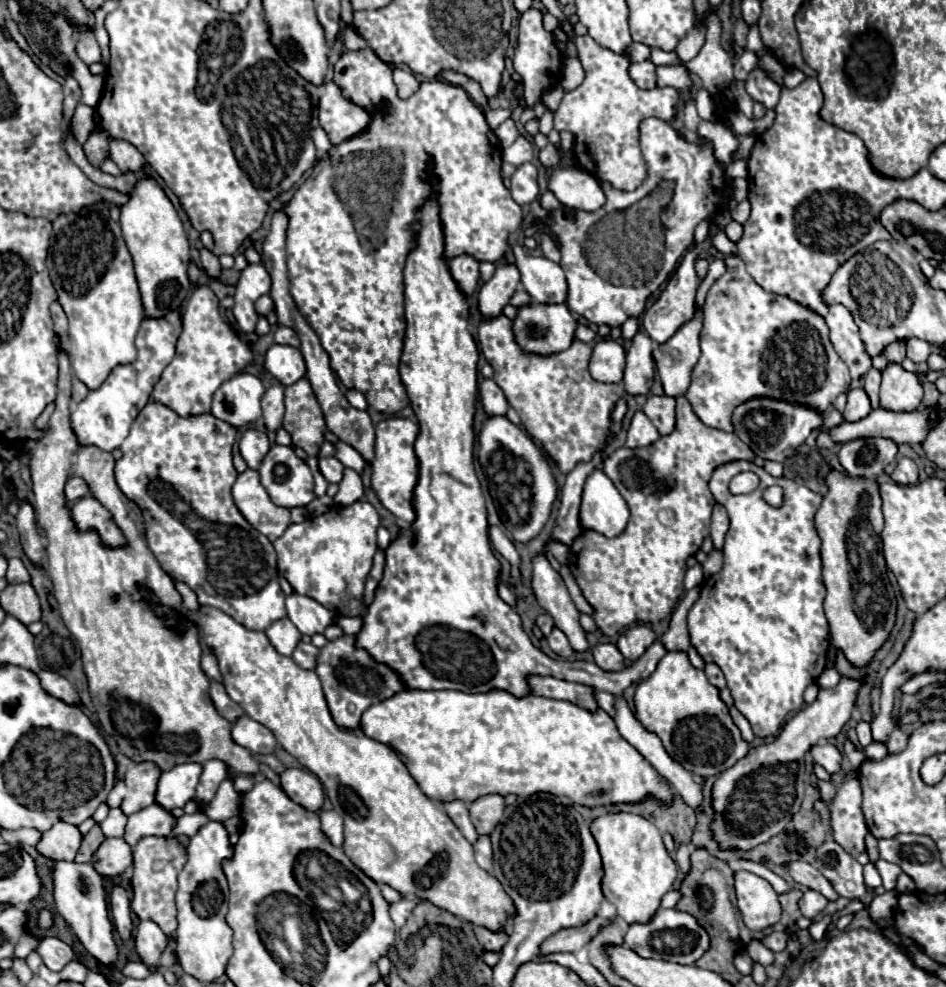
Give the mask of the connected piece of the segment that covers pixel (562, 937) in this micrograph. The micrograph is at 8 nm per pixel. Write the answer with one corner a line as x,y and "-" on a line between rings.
594,917
590,923
582,925
582,927
570,927
564,931
558,931
556,935
550,935
542,945
540,945
540,953
554,953
554,951
578,951
584,945
588,945
592,941
592,937
602,929
610,925
610,919
606,917

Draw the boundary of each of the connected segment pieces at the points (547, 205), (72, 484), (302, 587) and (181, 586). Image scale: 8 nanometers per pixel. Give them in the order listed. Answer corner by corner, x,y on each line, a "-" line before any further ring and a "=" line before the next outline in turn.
544,191
542,195
540,195
540,205
548,211
548,213
552,213
552,211
556,211
556,207
560,207
560,201
552,195
552,191
=
72,475
72,477
68,479
68,483
64,485
64,497
66,497
68,505
70,505
72,501
88,495
88,493
90,493
90,487
88,487
88,485
84,483
84,479
80,479
78,475
=
356,501
348,507
332,507
322,515
312,515
304,523
292,523
280,539
274,541
274,549
278,555
278,571
280,575
294,587
296,593
312,597
326,609
336,615
346,617
362,617
366,613
364,603
364,583
372,569
372,557
376,553
376,529
380,525
380,517
376,509
368,501
=
174,579
174,587
176,587
176,591
178,591
180,597
182,597
182,605
184,605
184,609
188,609
188,611
196,611
196,609
200,607
200,603
198,603
198,599
196,599
196,593
194,593
186,583
180,583
178,579

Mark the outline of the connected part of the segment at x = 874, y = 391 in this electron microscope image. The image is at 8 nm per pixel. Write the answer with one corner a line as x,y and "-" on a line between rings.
870,369
864,377
864,391
868,393
870,397
870,403
872,403
872,409
878,407
878,387
880,387
880,371
876,369

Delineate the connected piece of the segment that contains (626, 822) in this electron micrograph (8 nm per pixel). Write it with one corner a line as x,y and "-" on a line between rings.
606,813
590,823
590,831
598,843
604,877
602,893
616,905
618,915
626,923
646,923
660,907
660,899
676,881
676,863
668,855
660,831
636,813

